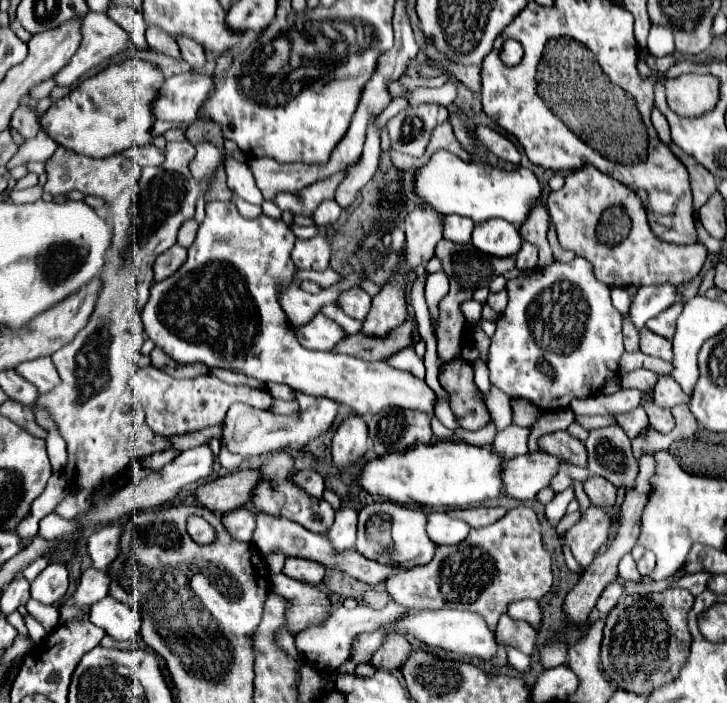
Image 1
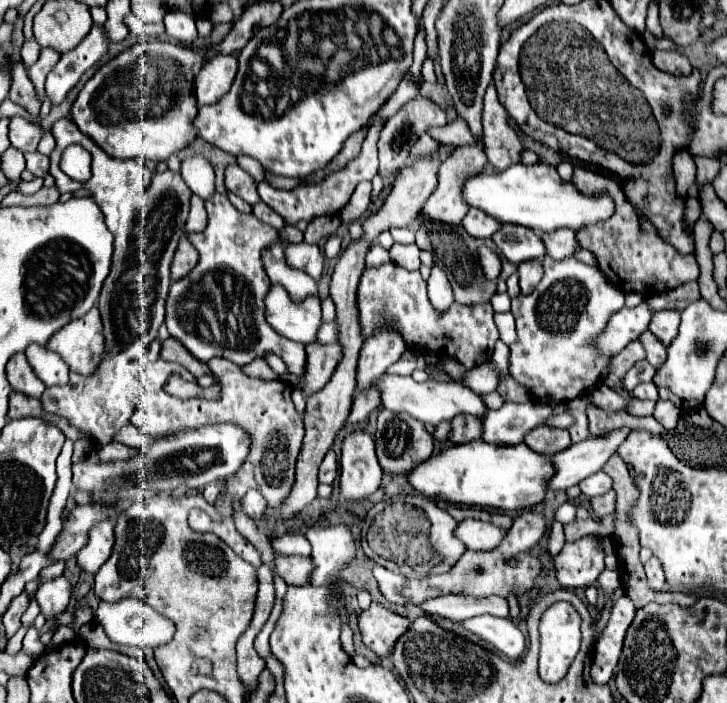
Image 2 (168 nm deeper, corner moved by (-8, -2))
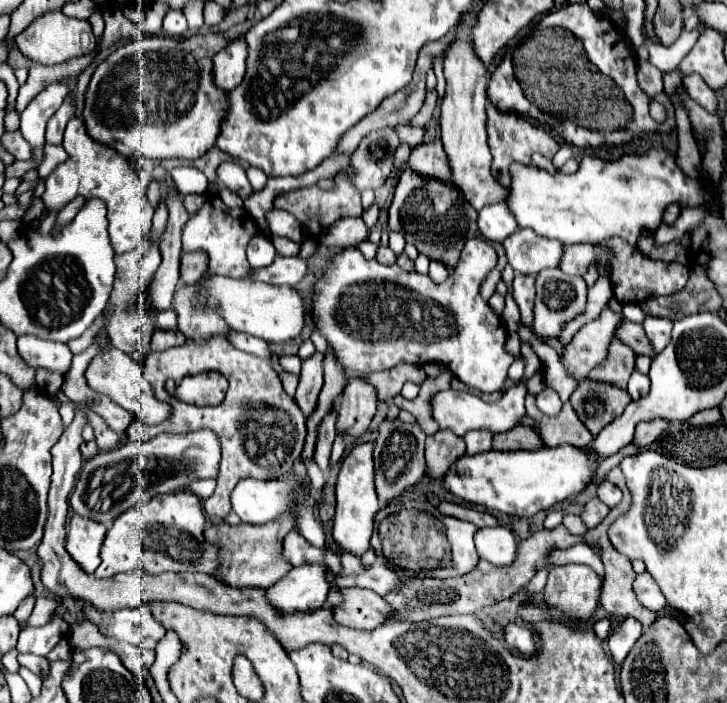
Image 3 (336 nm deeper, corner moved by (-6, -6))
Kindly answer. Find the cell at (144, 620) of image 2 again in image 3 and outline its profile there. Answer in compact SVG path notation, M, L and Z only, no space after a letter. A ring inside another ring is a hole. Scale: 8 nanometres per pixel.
M147 606L121 608L113 612L111 636L121 642L153 650L157 642L165 636L165 632L167 630L153 618Z

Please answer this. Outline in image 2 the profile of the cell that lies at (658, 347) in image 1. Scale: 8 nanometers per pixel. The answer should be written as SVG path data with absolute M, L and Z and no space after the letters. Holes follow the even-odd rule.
M645 330L641 336L639 336L639 342L643 344L643 348L645 348L645 354L647 354L647 360L657 368L657 366L661 366L661 362L665 362L665 354L667 354L667 350L665 350L665 346L649 332L649 330Z

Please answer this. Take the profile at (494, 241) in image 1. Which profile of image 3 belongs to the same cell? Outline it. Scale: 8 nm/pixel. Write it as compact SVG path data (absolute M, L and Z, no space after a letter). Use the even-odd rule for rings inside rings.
M521 228L503 240L509 266L517 274L537 274L543 268L559 264L563 254L563 244L559 240L549 240L537 236L531 228Z

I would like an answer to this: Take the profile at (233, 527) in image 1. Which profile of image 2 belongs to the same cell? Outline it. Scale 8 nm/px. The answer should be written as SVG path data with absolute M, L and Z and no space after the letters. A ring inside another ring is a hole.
M249 490L243 498L241 498L241 510L249 516L249 518L263 518L263 510L265 508L265 498L259 490Z

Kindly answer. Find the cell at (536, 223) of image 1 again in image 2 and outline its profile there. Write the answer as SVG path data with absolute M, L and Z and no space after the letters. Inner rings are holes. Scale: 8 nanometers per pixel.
M557 230L553 234L543 234L541 238L545 238L547 254L553 260L571 258L575 254L575 250L579 248L579 242L577 242L577 236L573 230Z

